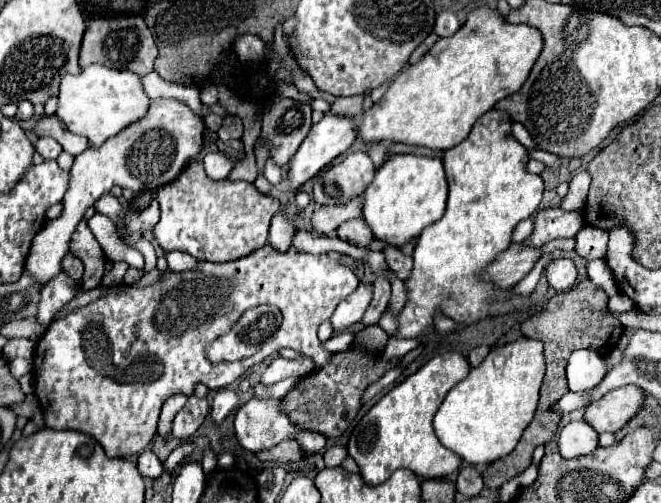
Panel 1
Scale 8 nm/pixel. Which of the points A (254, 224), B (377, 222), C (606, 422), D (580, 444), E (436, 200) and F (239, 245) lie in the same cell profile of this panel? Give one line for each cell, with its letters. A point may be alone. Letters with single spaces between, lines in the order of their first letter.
A F
B E
C
D

